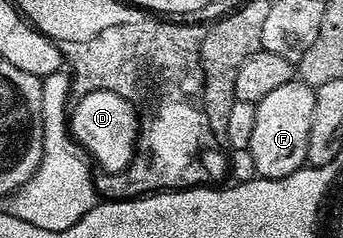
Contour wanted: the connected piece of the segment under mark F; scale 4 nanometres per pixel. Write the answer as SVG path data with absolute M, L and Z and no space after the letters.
M294 80L263 96L261 102L256 103L255 128L251 131L251 144L248 150L255 160L255 168L262 178L282 178L291 176L291 172L306 165L307 140L311 136L311 116L315 116L315 89L305 82Z

